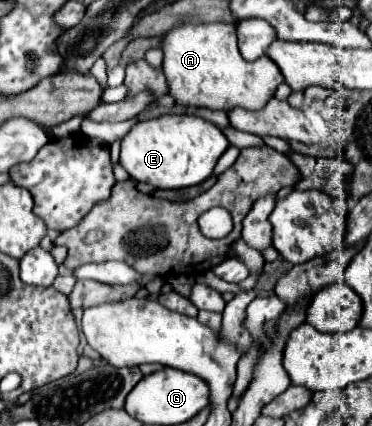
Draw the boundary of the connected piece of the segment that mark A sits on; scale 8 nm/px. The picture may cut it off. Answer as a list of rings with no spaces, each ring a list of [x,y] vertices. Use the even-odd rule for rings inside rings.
[[[228,23],[182,25],[182,27],[178,27],[178,29],[168,31],[168,33],[164,35],[164,63],[162,63],[162,67],[164,67],[164,73],[166,73],[166,77],[168,77],[168,95],[174,97],[176,105],[182,105],[182,107],[204,107],[204,109],[214,109],[214,111],[216,111],[216,109],[222,109],[222,111],[226,111],[226,113],[232,111],[232,109],[236,109],[236,107],[254,109],[254,111],[256,111],[256,109],[262,109],[262,107],[274,97],[278,85],[284,81],[280,69],[276,67],[274,61],[270,61],[270,57],[260,57],[260,59],[256,59],[256,61],[246,61],[246,59],[240,55],[240,51],[238,51],[238,41],[236,41],[236,27],[234,27],[234,25],[228,25]]]

